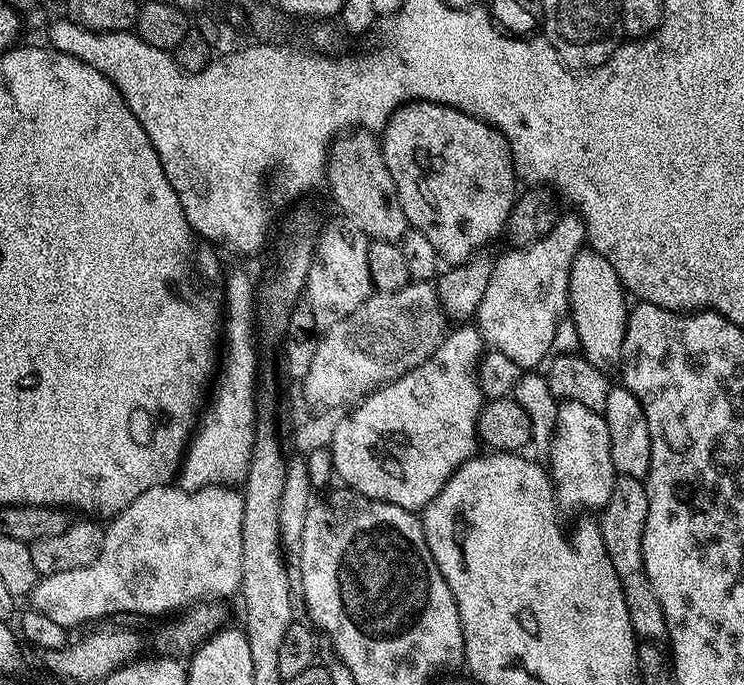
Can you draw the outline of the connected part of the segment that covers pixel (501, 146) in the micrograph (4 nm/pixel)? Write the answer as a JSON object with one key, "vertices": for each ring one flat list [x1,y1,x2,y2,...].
{"vertices":[[414,100,410,104,401,104,399,110,393,112,392,117,388,119,388,125,385,126,382,133,382,147,384,149,384,161,390,170,390,178,394,178,394,186,398,190,398,202,402,202,402,210,406,214,409,225,415,231,426,234,426,238,430,238,434,250,438,250,441,261,445,265,455,266,464,263,471,256,475,256,477,252,487,249,489,247,488,243,499,232,501,235,505,231,512,203,516,201,518,195,518,187,516,188,518,177,515,168,512,166,512,151,510,146,503,134,493,125,487,124,485,120,474,118,465,112,459,112,457,108,451,108,445,104]]}

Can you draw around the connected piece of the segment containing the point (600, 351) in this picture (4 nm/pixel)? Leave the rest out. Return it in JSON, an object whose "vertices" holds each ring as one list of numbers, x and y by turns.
{"vertices":[[581,250,577,253,570,266,568,312,578,330,579,351,590,363,598,366,598,370,611,373,619,369,629,311,630,300,614,266,597,252]]}

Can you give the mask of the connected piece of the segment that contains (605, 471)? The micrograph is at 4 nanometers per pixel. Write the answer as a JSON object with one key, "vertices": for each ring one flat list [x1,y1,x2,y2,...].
{"vertices":[[563,401,556,419,556,433,552,435,552,449,546,457,546,468,561,509,602,510,610,498,610,490,614,490,618,475,611,457,610,433,603,415,582,406,582,402]]}

